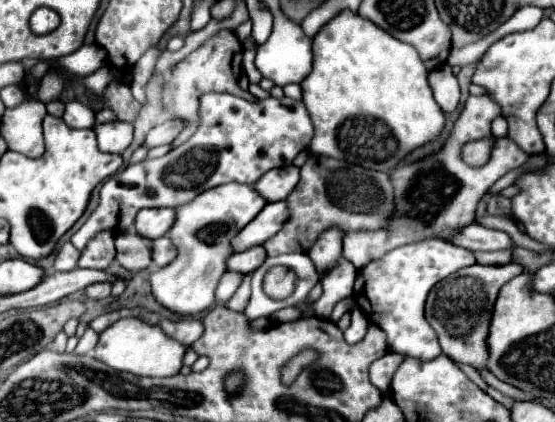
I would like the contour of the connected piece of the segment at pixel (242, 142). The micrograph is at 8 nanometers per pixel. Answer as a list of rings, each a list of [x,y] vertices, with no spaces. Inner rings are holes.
[[[205,93],[199,103],[201,123],[189,141],[159,159],[129,165],[103,183],[99,207],[71,237],[71,243],[79,251],[83,251],[87,241],[101,229],[117,231],[131,227],[137,211],[143,207],[179,207],[179,203],[191,201],[199,191],[223,183],[253,185],[265,171],[289,165],[301,149],[307,149],[313,137],[307,109],[301,101],[289,97],[269,97],[249,103],[229,93]]]

